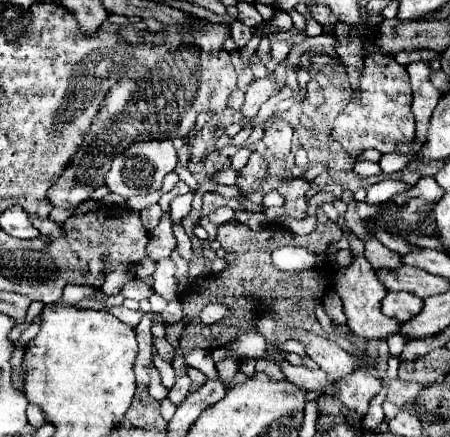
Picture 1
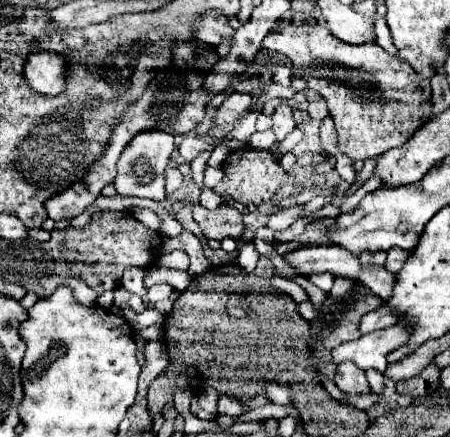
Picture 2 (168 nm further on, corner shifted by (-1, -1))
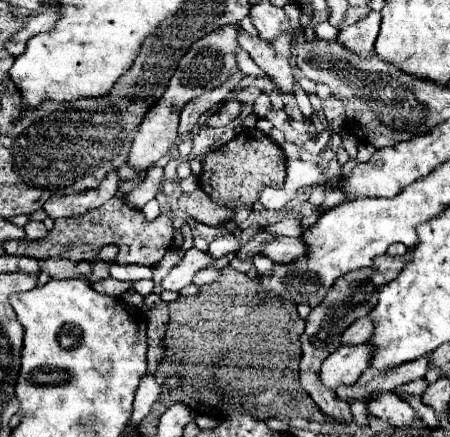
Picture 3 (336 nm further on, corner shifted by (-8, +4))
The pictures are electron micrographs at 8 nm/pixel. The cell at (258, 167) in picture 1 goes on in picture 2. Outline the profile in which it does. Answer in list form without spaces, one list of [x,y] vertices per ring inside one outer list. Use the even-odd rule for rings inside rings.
[[[249,145],[229,153],[221,169],[223,169],[225,177],[223,177],[223,181],[213,191],[217,195],[223,195],[223,197],[231,195],[235,201],[243,203],[245,207],[247,205],[261,205],[261,203],[271,201],[275,191],[283,183],[287,183],[287,173],[281,169],[279,161],[275,161],[267,151],[259,151],[259,149],[253,149]]]

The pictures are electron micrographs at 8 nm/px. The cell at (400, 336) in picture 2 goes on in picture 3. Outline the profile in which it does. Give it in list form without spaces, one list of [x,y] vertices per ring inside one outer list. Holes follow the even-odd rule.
[[[368,344],[340,346],[324,360],[324,366],[320,368],[320,382],[330,390],[336,390],[342,384],[350,386],[368,368],[370,358],[372,346]]]

